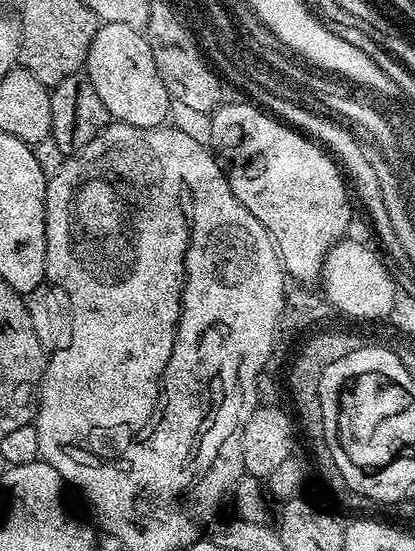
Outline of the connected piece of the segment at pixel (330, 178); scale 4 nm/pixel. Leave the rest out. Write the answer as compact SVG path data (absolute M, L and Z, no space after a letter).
M221 104L220 108L212 110L210 114L210 120L212 120L212 141L210 140L210 145L222 162L222 168L230 183L230 191L234 191L238 203L242 203L242 207L246 207L246 211L250 211L250 215L254 215L254 219L258 219L258 223L262 223L262 227L266 227L266 231L272 236L272 240L276 242L276 248L280 260L284 263L287 276L289 278L297 277L295 280L300 283L312 283L308 281L314 280L315 277L317 280L321 276L324 257L327 255L328 250L347 234L344 232L347 231L348 224L352 221L352 205L354 209L354 201L350 196L350 186L332 154L321 148L316 141L309 139L304 133L289 127L287 124L281 123L275 116L269 115L263 108L257 107L255 104L228 104Z

